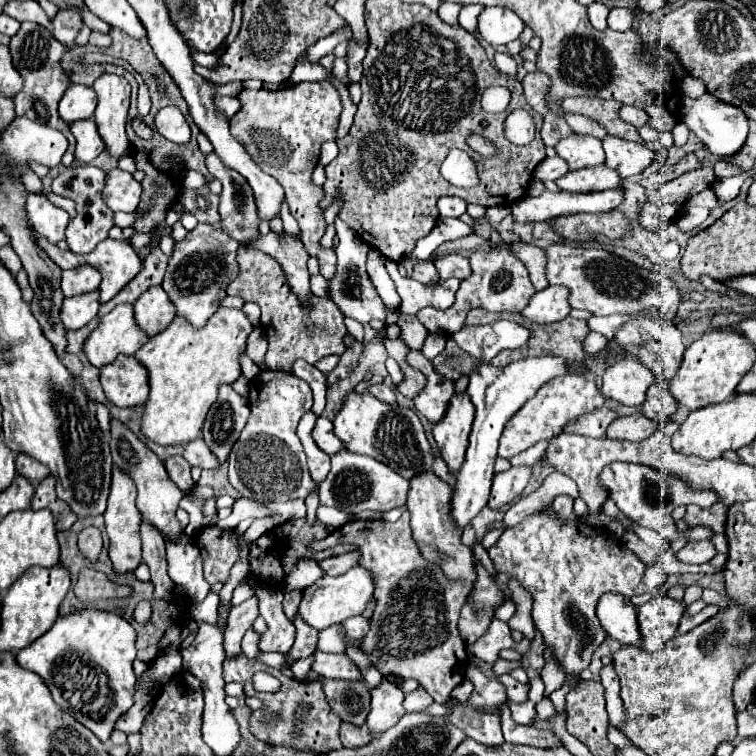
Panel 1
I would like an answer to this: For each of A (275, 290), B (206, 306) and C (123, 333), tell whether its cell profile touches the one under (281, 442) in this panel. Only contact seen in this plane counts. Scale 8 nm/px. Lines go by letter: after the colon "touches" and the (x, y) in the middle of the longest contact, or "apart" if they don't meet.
A: touches (279, 369)
B: apart
C: apart

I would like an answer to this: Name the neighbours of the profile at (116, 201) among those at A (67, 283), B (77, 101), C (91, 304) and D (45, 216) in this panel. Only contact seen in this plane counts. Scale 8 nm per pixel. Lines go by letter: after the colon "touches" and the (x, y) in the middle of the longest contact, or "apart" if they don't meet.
A: apart
B: apart
C: apart
D: apart

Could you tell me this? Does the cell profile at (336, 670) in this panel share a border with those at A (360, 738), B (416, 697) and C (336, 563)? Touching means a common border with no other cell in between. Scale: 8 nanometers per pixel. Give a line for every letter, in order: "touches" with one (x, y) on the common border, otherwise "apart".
A: apart
B: apart
C: apart

